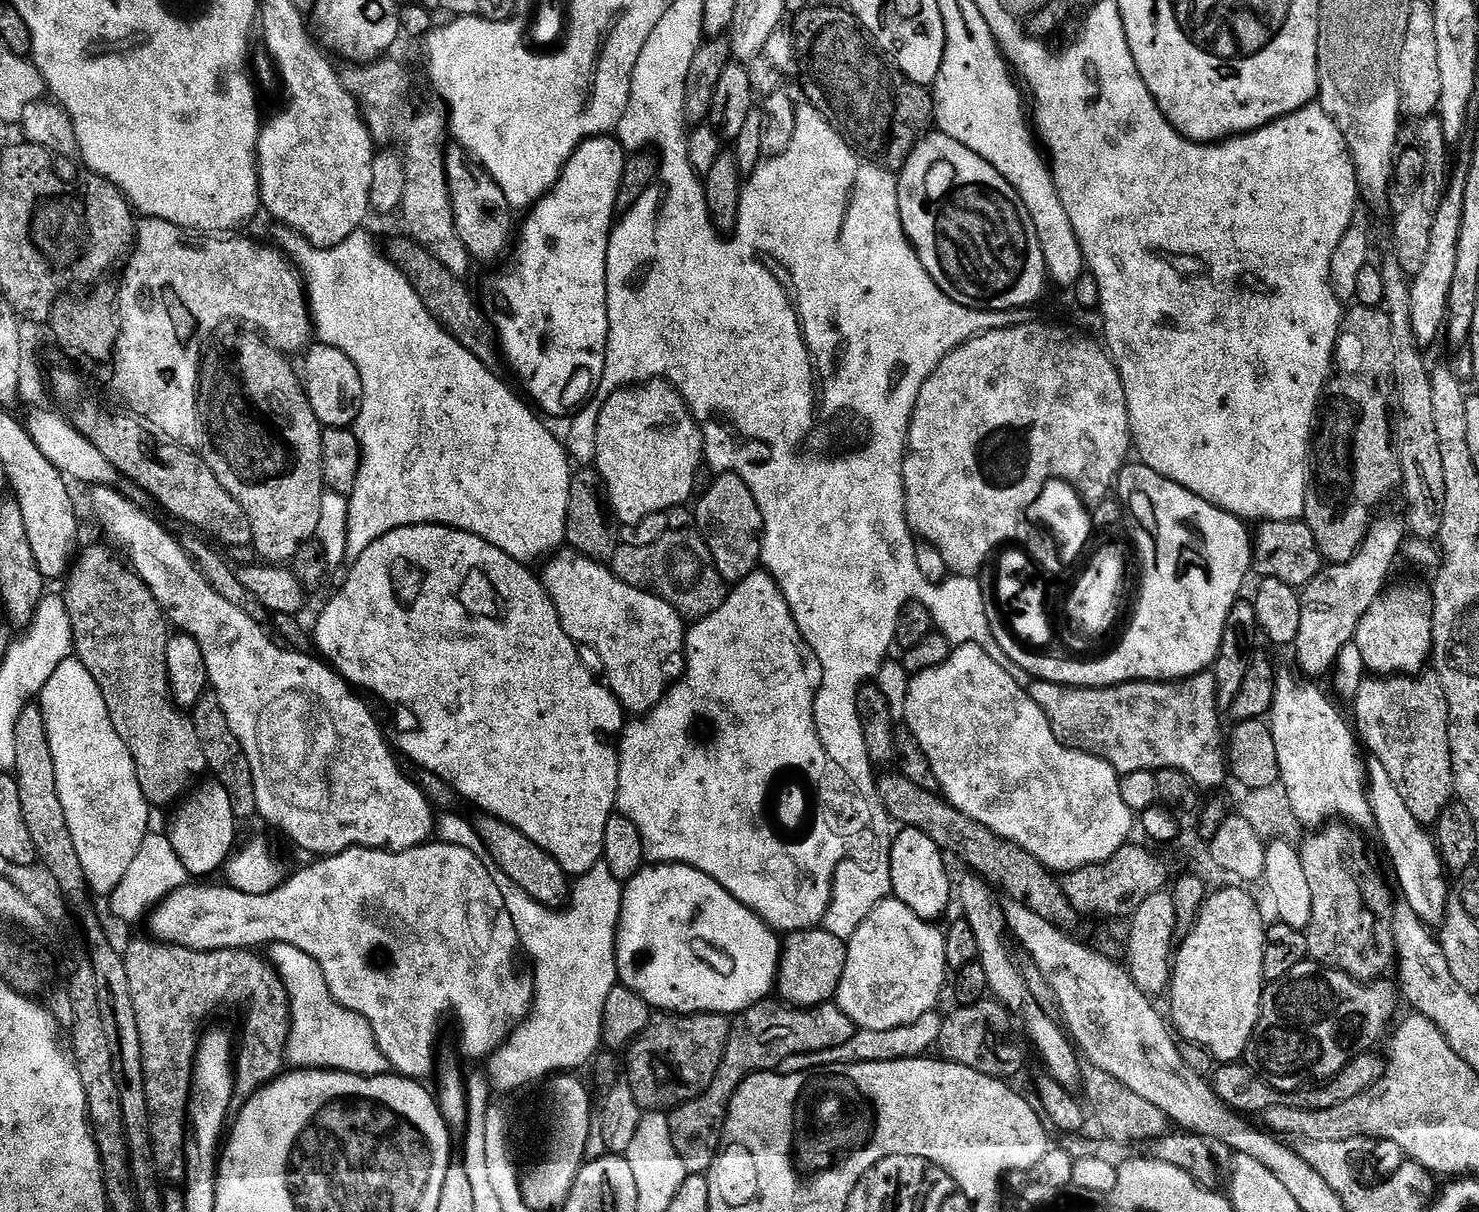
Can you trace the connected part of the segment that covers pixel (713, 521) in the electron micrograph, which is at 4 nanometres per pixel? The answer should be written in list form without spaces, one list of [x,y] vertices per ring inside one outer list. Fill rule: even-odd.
[[[732,472],[715,477],[717,480],[699,493],[696,504],[696,524],[712,551],[712,559],[725,581],[739,582],[761,563],[760,545],[763,530],[763,518],[759,512],[754,494],[747,488],[746,482]]]

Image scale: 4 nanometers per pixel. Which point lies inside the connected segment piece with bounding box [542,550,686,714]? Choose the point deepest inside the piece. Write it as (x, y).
(652, 642)

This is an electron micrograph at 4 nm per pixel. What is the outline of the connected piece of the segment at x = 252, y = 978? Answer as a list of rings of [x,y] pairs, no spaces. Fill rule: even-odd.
[[[152,938],[136,940],[128,949],[123,949],[122,955],[141,1039],[141,1066],[148,1114],[151,1117],[153,1157],[157,1169],[163,1175],[165,1172],[170,1179],[180,1182],[186,1175],[186,1129],[188,1095],[192,1089],[192,1064],[196,1061],[196,1045],[200,1043],[202,1029],[209,1023],[207,1017],[218,1011],[223,1004],[240,1003],[242,1007],[248,1008],[244,1033],[238,1036],[238,1051],[234,1056],[236,1096],[247,1098],[271,1084],[285,1071],[290,1029],[293,1027],[290,1022],[292,1011],[285,1001],[287,990],[278,983],[275,969],[263,955],[259,956],[259,951],[251,948],[223,948],[211,957],[195,956],[180,949],[156,948],[155,942]]]

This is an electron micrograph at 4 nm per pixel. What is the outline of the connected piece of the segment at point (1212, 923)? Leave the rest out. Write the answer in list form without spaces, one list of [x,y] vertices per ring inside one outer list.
[[[1243,887],[1223,888],[1213,891],[1205,899],[1204,905],[1196,913],[1196,923],[1187,929],[1188,937],[1179,941],[1171,965],[1171,1023],[1180,1020],[1179,1028],[1184,1028],[1184,1032],[1192,1036],[1189,1044],[1208,1049],[1213,1057],[1221,1056],[1220,1060],[1224,1062],[1239,1061],[1247,1048],[1249,1051],[1260,1022],[1260,1009],[1266,991],[1266,923],[1256,909],[1255,898],[1244,891]]]

